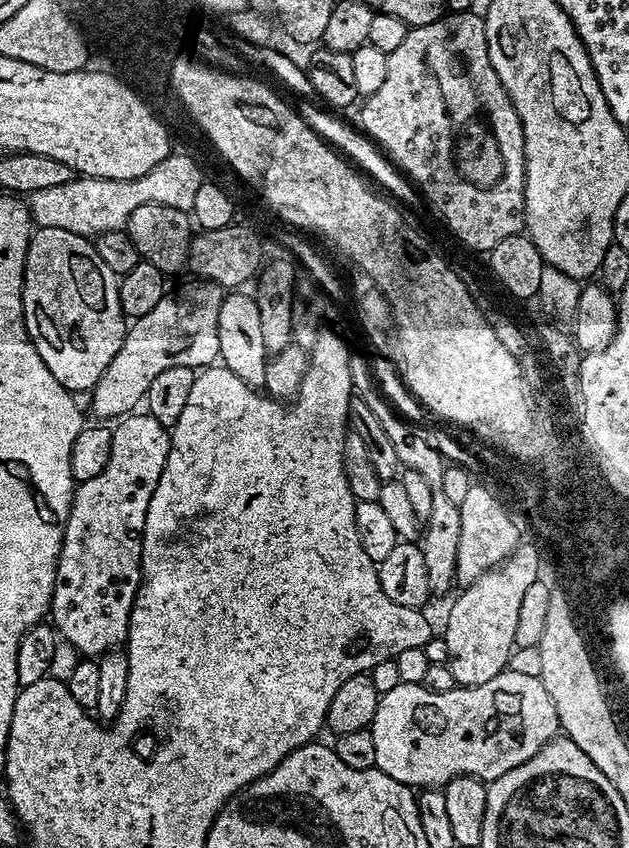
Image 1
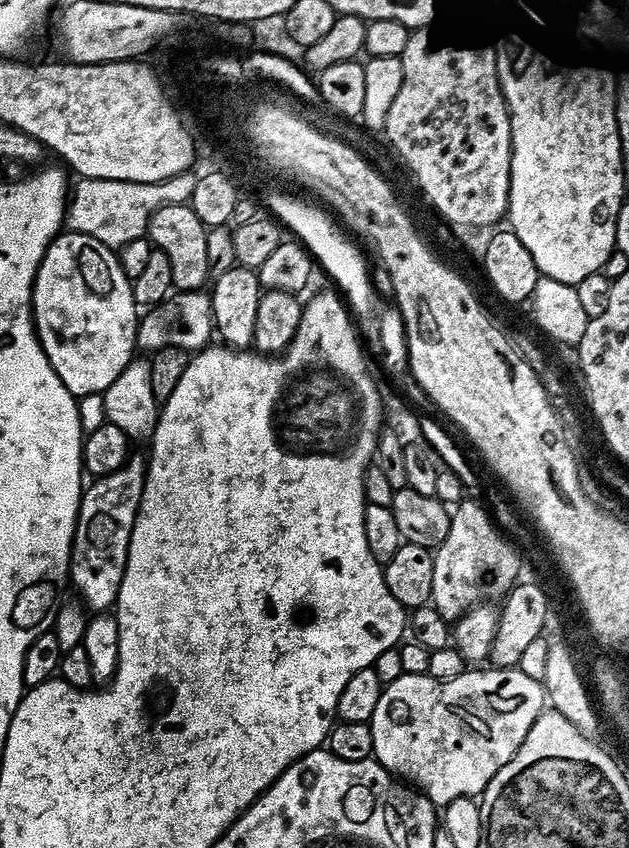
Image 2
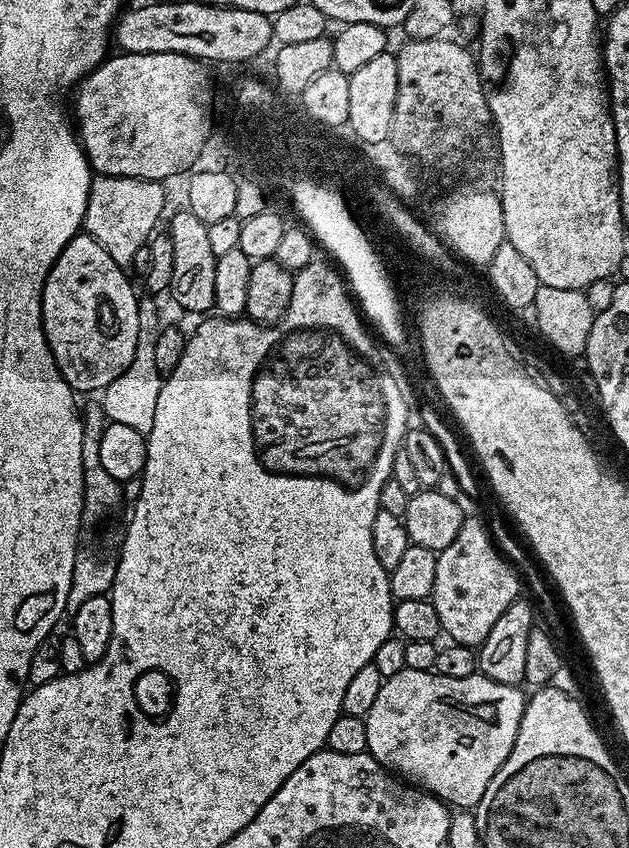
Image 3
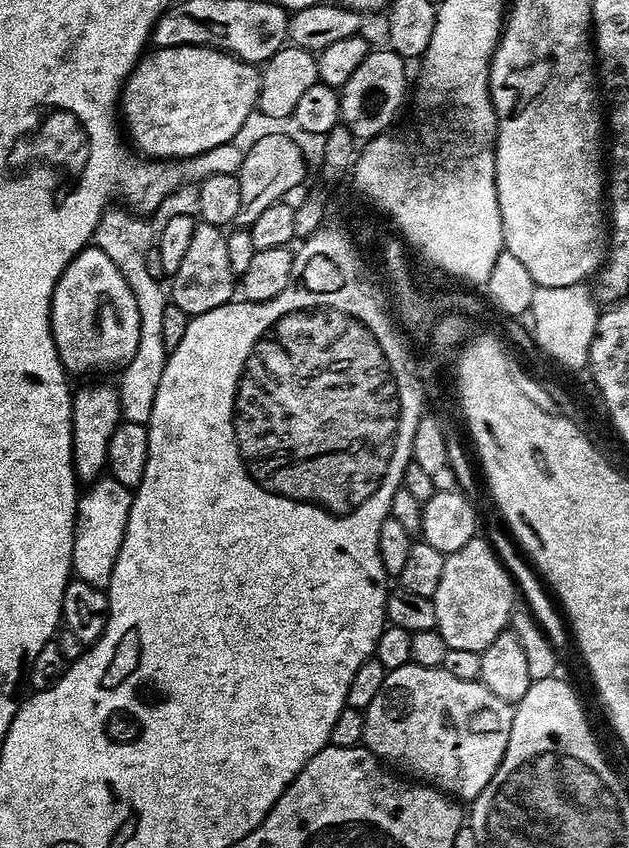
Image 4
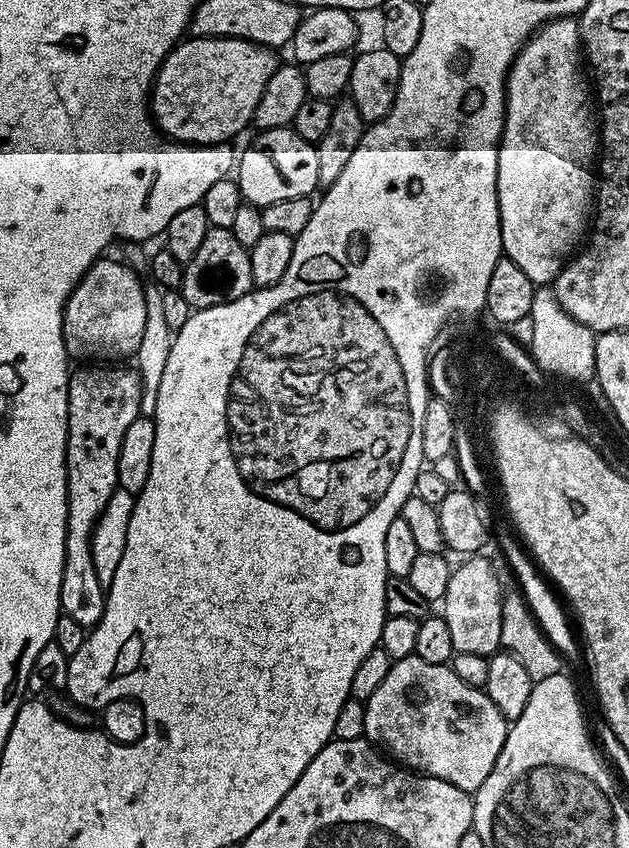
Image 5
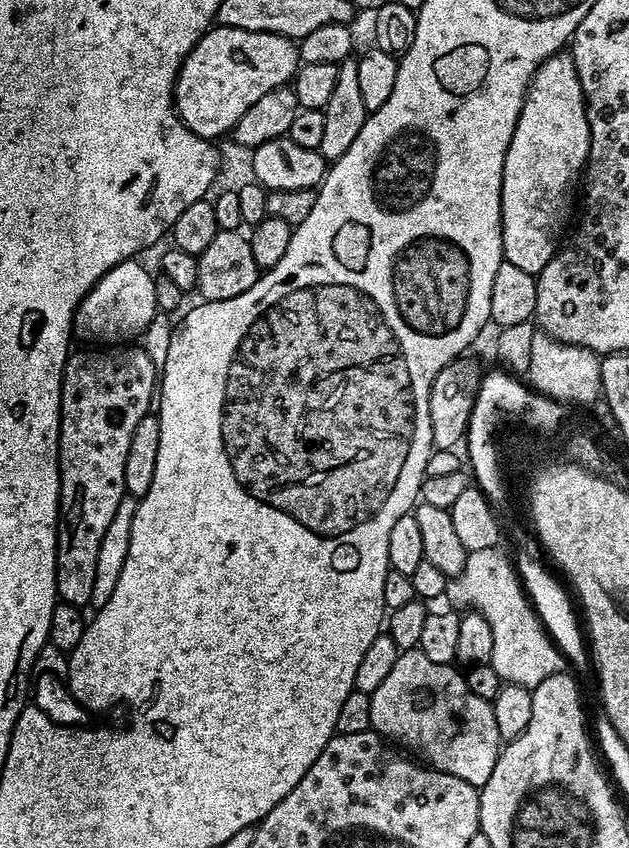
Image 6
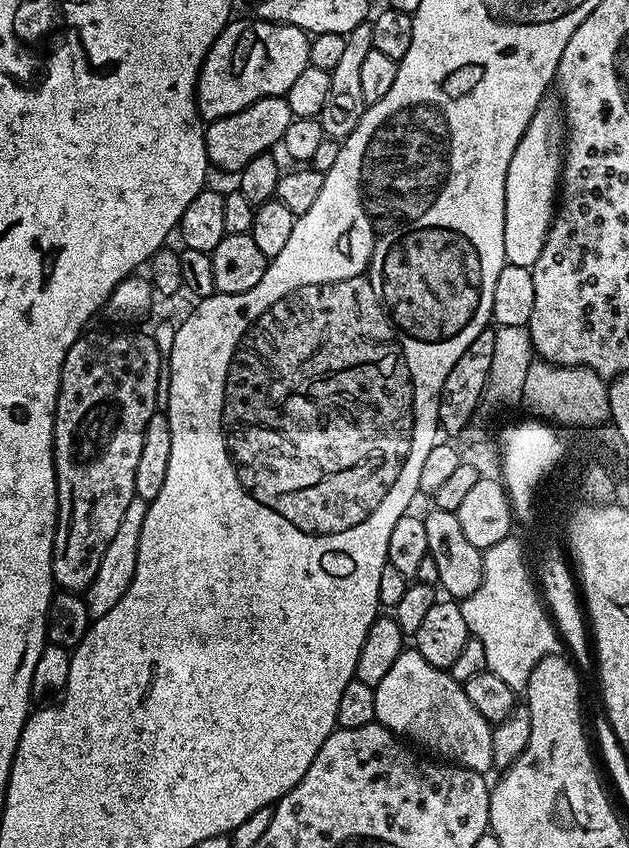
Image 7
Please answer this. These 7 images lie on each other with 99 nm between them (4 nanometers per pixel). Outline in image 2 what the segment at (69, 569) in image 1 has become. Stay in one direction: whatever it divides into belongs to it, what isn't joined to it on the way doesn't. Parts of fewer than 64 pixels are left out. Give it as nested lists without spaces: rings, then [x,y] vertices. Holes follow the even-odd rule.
[[[136,454],[129,455],[129,458],[114,474],[97,476],[91,481],[89,488],[83,489],[78,501],[80,509],[76,515],[76,529],[72,539],[72,557],[70,558],[70,570],[68,579],[71,587],[76,587],[79,603],[85,609],[93,613],[109,611],[115,605],[116,595],[122,586],[122,578],[126,570],[126,558],[128,557],[128,547],[130,546],[130,534],[134,530],[136,515],[142,502],[142,490],[144,489],[144,479],[148,473],[148,466],[145,457]]]

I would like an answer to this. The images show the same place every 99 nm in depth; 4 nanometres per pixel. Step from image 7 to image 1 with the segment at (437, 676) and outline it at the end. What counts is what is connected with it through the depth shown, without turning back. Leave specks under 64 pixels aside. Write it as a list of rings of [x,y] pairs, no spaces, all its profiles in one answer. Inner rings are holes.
[[[505,670],[499,672],[494,678],[490,678],[490,682],[482,682],[478,686],[470,686],[469,688],[458,686],[454,690],[446,690],[445,692],[435,692],[424,684],[399,684],[398,686],[394,686],[394,690],[381,695],[378,702],[378,710],[374,714],[370,725],[370,731],[374,738],[376,767],[380,771],[390,774],[390,778],[407,784],[413,789],[428,790],[433,786],[447,784],[455,776],[476,776],[485,782],[494,781],[502,774],[506,774],[506,770],[514,770],[514,766],[522,766],[524,762],[530,758],[534,758],[534,754],[538,754],[538,750],[542,750],[542,746],[549,744],[557,733],[561,731],[561,727],[558,714],[554,710],[554,702],[550,698],[546,686],[540,681],[540,677],[531,676],[530,674],[514,674]]]

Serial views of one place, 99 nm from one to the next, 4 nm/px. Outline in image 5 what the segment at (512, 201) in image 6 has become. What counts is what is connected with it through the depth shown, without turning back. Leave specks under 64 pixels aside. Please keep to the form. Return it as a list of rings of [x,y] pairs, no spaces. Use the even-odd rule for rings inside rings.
[[[575,19],[554,20],[537,28],[532,39],[520,47],[520,54],[508,71],[504,132],[500,135],[499,149],[496,193],[503,255],[515,262],[533,284],[551,285],[585,239],[594,212],[594,189],[598,184],[594,175],[598,164],[598,120],[594,115],[586,64],[582,59],[580,25]]]

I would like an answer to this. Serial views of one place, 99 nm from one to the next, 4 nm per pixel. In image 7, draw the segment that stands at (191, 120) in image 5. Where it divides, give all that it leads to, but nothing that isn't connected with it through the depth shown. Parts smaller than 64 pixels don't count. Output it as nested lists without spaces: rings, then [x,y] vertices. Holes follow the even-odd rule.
[[[233,19],[210,46],[196,79],[196,109],[205,121],[226,118],[271,96],[287,97],[302,70],[310,67],[309,33],[293,24]]]

